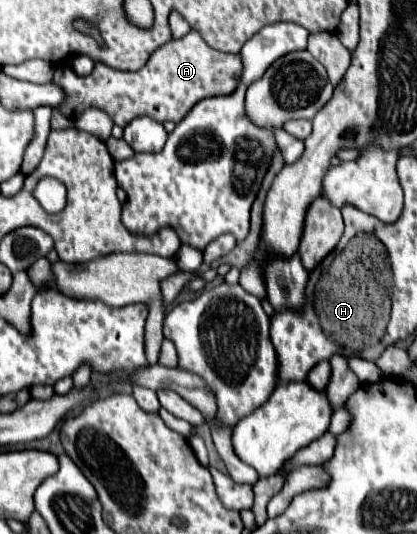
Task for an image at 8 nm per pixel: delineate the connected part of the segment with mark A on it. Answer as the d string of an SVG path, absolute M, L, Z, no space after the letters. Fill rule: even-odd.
M191 30L187 36L161 46L149 62L135 72L125 72L97 62L89 76L79 76L67 66L59 66L53 74L55 84L67 90L67 102L57 106L69 118L79 118L87 108L99 108L111 116L111 120L125 128L137 116L151 116L157 122L179 122L199 100L209 96L225 96L237 88L243 72L239 54L219 52Z

